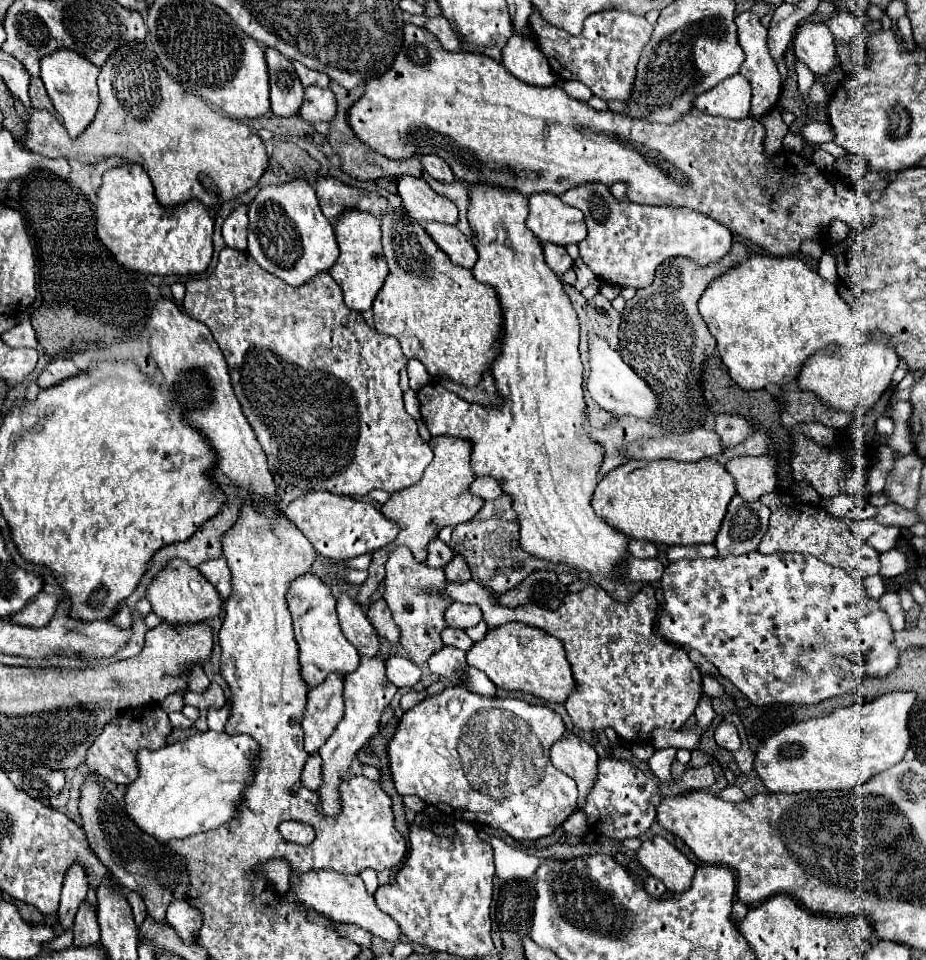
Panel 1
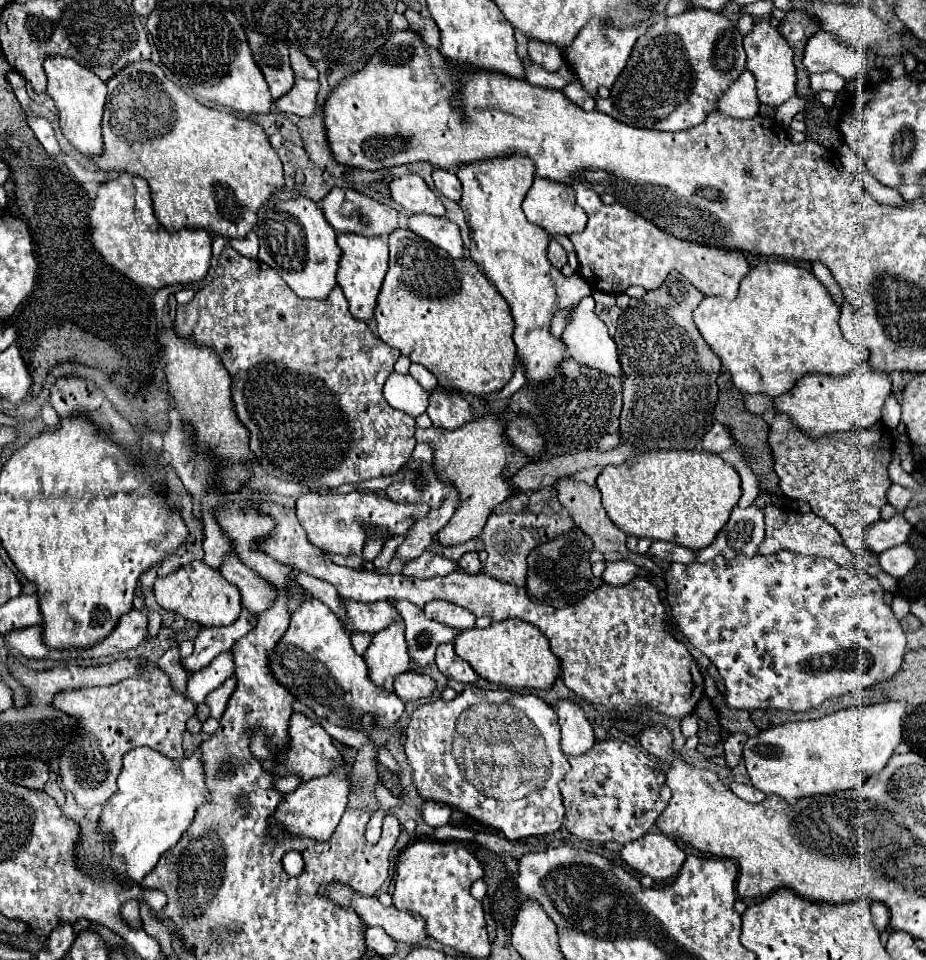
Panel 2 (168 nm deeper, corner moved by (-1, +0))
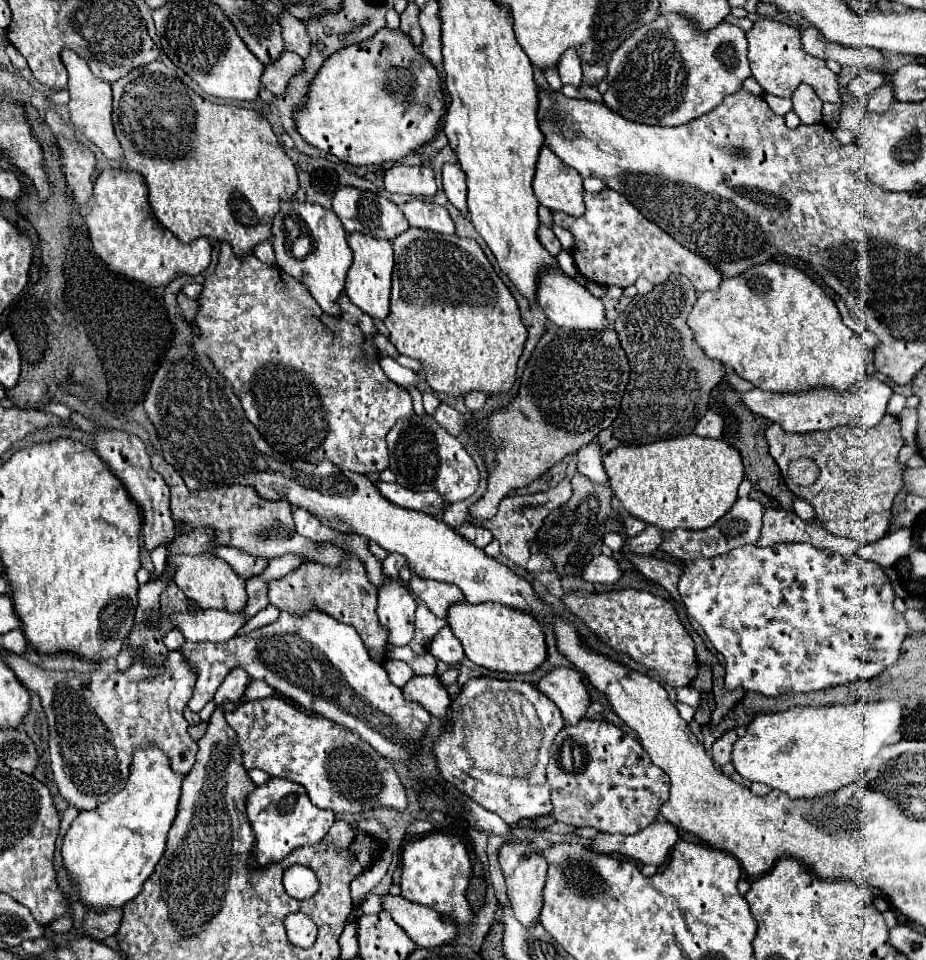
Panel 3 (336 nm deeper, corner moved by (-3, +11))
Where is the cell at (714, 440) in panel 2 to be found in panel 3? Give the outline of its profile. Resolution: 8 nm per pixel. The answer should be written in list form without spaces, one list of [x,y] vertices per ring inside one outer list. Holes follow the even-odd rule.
[[[708,410],[696,426],[696,434],[702,438],[722,438],[722,430],[724,430],[724,420],[712,410]]]

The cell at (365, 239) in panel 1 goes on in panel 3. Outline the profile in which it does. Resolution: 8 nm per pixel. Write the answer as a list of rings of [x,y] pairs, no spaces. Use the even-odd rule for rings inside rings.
[[[348,234],[348,244],[354,252],[352,266],[346,276],[346,294],[350,302],[354,302],[364,314],[372,318],[384,320],[388,314],[388,300],[390,300],[390,278],[392,278],[392,242],[390,240],[378,240],[364,234]]]

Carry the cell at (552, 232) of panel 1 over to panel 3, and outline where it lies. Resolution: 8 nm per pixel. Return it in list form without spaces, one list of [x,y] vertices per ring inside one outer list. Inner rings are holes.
[[[546,146],[540,150],[532,188],[538,202],[548,210],[566,212],[574,218],[584,214],[584,188],[580,174],[566,166]]]

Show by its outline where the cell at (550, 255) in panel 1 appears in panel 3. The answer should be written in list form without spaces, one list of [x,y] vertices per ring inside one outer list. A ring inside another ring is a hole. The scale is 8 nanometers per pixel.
[[[540,226],[538,228],[538,240],[542,242],[542,246],[552,254],[552,256],[558,256],[560,252],[562,252],[562,246],[560,246],[560,242],[558,242],[558,238],[556,238],[556,234],[550,230],[550,228],[546,228],[546,226]]]

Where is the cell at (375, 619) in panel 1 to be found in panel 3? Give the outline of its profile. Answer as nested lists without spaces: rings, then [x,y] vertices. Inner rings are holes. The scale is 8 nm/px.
[[[348,556],[346,566],[338,566],[338,570],[330,570],[328,566],[322,566],[318,562],[304,562],[284,578],[268,582],[268,600],[280,610],[290,610],[296,614],[310,610],[312,604],[318,606],[322,612],[334,616],[336,620],[354,626],[370,656],[383,663],[383,653],[388,645],[388,632],[380,626],[378,620],[378,588],[370,584],[362,562],[358,562],[356,558]]]

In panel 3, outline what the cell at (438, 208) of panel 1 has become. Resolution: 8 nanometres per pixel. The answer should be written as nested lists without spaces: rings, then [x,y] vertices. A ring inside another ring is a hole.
[[[396,164],[386,170],[384,186],[392,194],[408,194],[414,198],[434,198],[436,182],[428,166],[404,166]]]

